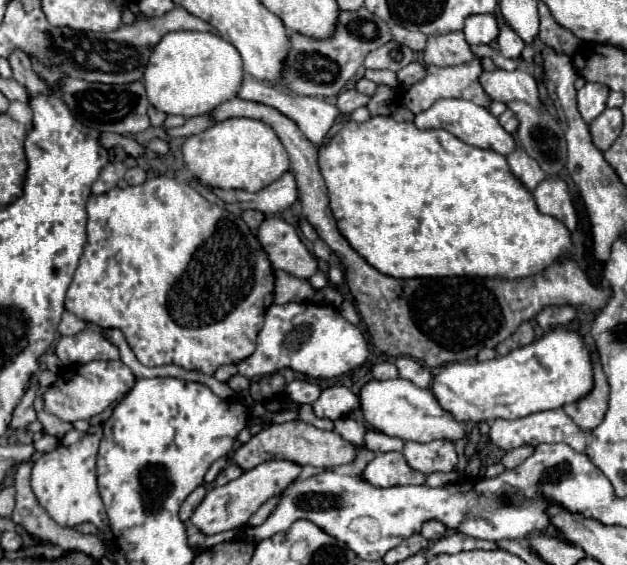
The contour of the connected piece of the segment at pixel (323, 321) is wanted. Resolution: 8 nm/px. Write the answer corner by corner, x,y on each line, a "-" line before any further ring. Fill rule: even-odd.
288,301
284,305
270,305
270,309
266,311
264,327
258,333
256,351
236,367
238,373
248,379
270,375
286,367
312,379
332,379
360,367
366,357
368,343
362,331
350,325
336,307
326,303
310,305
308,301

